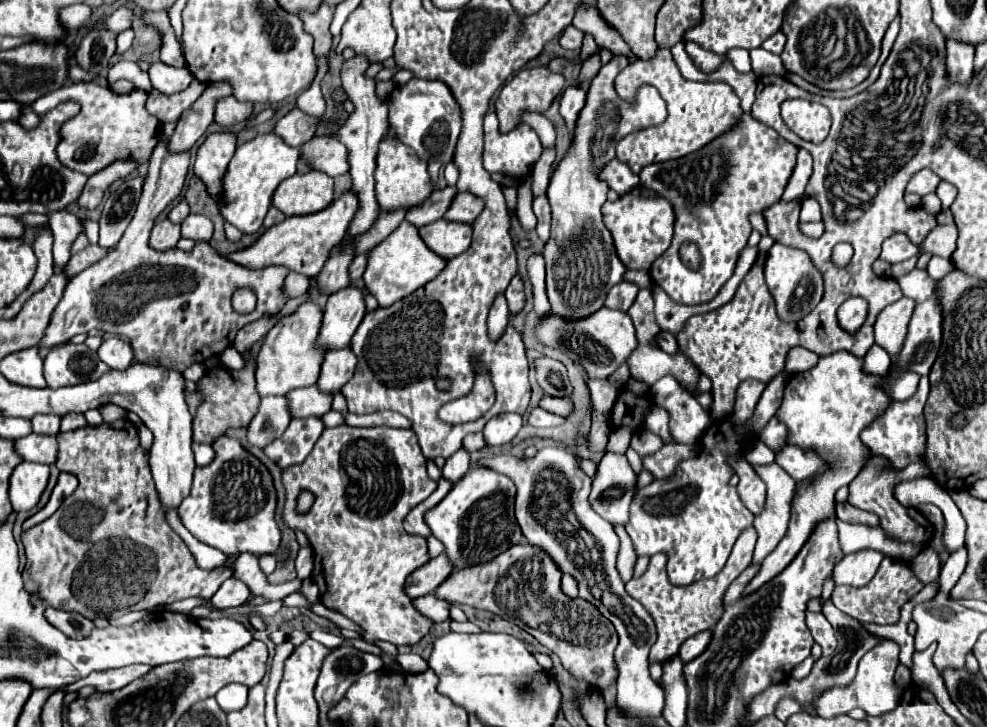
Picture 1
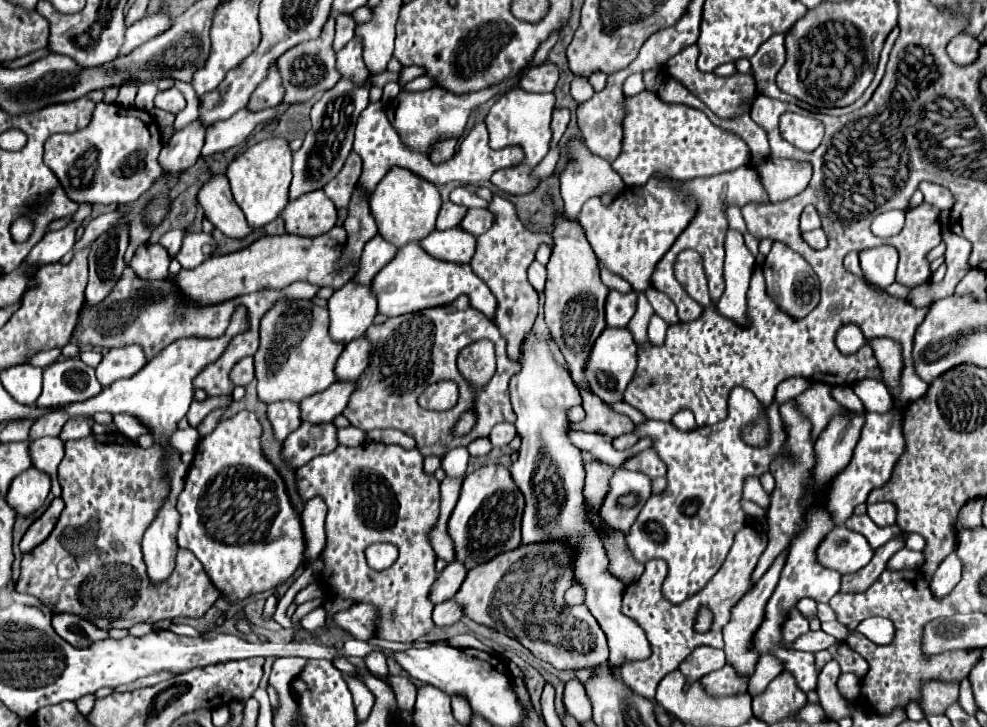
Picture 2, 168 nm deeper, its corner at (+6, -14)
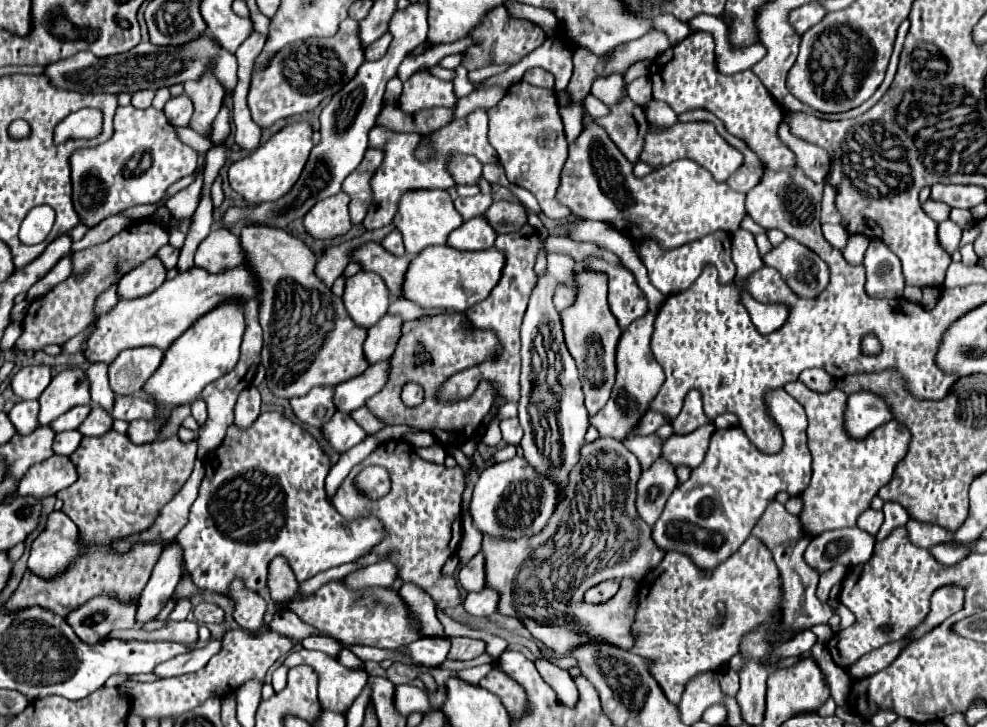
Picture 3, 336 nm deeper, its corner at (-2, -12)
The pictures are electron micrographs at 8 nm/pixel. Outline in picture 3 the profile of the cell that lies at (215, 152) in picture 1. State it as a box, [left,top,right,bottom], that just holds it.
[242,226,368,398]

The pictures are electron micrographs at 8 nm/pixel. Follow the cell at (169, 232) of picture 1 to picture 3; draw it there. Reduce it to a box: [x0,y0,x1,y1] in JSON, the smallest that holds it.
[116,256,166,300]

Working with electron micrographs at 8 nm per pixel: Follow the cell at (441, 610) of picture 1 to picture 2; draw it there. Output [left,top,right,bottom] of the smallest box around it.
[432,600,462,626]

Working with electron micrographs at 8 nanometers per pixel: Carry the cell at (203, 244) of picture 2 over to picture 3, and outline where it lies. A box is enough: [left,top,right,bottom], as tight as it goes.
[196,230,242,274]

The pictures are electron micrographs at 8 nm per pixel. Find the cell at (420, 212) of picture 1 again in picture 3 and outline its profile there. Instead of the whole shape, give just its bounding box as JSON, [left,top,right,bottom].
[454,192,494,220]

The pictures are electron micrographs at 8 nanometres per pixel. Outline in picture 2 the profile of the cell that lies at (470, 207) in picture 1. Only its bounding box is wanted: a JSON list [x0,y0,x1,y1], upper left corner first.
[458,208,494,238]

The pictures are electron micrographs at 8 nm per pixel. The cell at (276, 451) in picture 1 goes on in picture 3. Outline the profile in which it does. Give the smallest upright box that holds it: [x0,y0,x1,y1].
[322,412,368,452]

